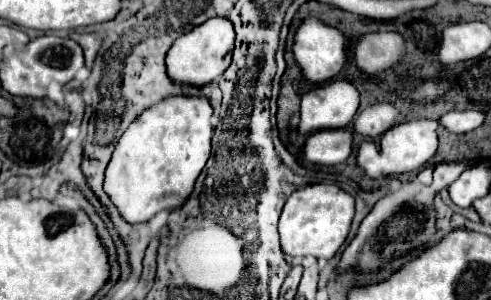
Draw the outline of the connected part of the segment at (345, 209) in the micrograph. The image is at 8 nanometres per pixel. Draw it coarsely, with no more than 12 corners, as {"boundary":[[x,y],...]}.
{"boundary":[[334,183],[294,191],[280,215],[286,255],[332,259],[354,219]]}

